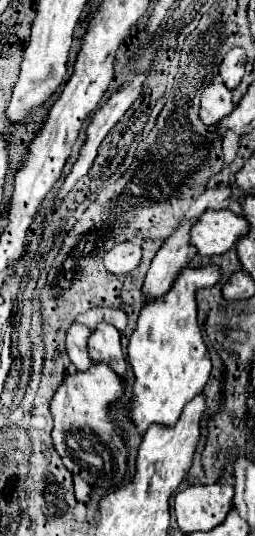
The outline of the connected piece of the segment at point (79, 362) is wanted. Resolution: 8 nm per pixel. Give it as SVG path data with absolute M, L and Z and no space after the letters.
M73 324L67 332L67 354L71 358L71 362L75 364L77 370L89 370L91 368L91 358L89 358L89 350L87 350L87 340L91 336L91 330L83 324Z

